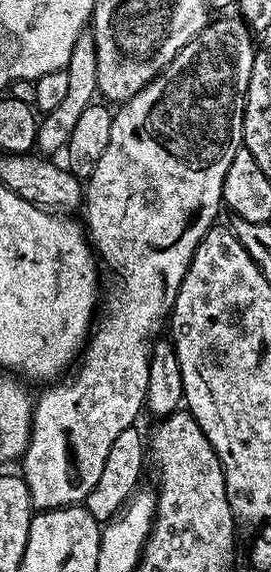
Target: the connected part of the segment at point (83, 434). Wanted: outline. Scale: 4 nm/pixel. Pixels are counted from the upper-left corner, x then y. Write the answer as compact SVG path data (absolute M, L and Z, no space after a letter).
M240 18L216 20L214 19L206 24L205 29L194 40L187 42L187 46L183 46L183 50L179 50L176 58L153 81L147 86L143 86L143 90L139 90L139 94L135 94L130 100L124 101L118 107L121 109L116 109L113 112L111 142L107 142L107 150L103 150L103 155L99 157L99 163L96 164L95 170L84 181L83 213L85 212L85 220L83 219L83 224L87 229L87 235L93 245L94 253L99 257L100 263L104 267L106 264L113 271L113 281L110 282L109 289L106 292L104 289L103 307L100 309L99 315L96 317L95 323L84 341L79 363L64 378L58 379L52 386L46 387L49 389L41 397L38 395L33 405L33 433L29 439L29 446L25 451L25 455L20 461L19 467L21 468L19 468L19 472L27 482L27 490L31 494L34 509L67 508L80 505L85 501L87 494L91 494L91 490L95 487L95 482L99 482L99 473L101 473L104 464L107 462L107 453L111 451L111 445L115 443L115 437L122 430L134 427L138 423L137 415L140 414L141 407L145 404L145 395L150 395L151 392L149 358L151 345L155 340L153 335L156 334L160 326L162 329L169 313L173 311L173 303L177 297L181 279L187 274L189 263L199 246L199 242L205 237L207 230L218 223L217 215L223 212L223 201L221 199L223 178L227 178L227 166L231 166L231 158L235 158L235 154L243 147L245 139L243 134L245 95L249 89L251 70L255 63L255 57L253 57L253 39L255 39L255 36L249 25Z

